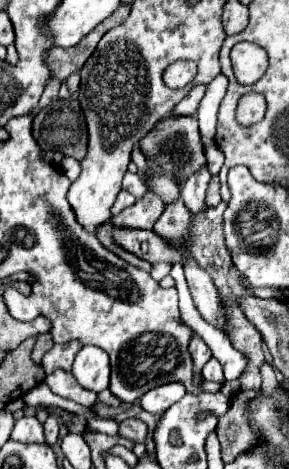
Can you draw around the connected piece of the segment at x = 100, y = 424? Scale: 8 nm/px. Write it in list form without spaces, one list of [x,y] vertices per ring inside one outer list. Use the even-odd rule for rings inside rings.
[[[90,419],[86,420],[88,427],[97,432],[105,433],[109,436],[118,436],[119,425],[110,419]]]

